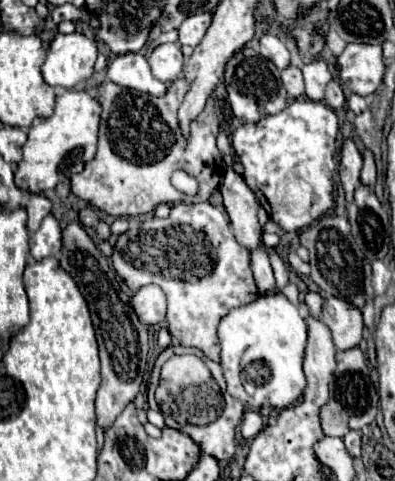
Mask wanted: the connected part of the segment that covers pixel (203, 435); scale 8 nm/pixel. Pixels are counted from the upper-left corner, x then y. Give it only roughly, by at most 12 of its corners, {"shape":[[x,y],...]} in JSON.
{"shape":[[207,358],[223,412],[207,426],[169,422],[217,460],[235,454],[235,432],[245,404],[227,392],[221,366]]}

